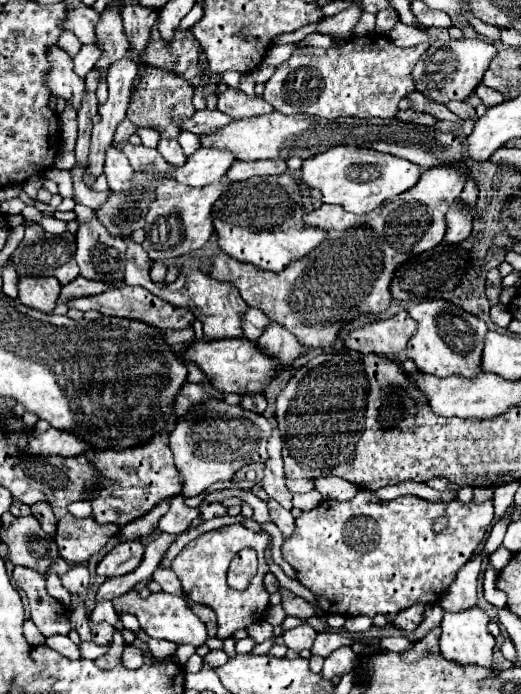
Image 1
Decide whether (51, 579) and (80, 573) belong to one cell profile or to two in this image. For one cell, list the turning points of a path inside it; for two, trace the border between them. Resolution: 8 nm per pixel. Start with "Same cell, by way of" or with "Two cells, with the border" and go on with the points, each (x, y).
Two cells, with the border (60, 577), (62, 586), (64, 586), (64, 588), (66, 588), (66, 590), (71, 595)

